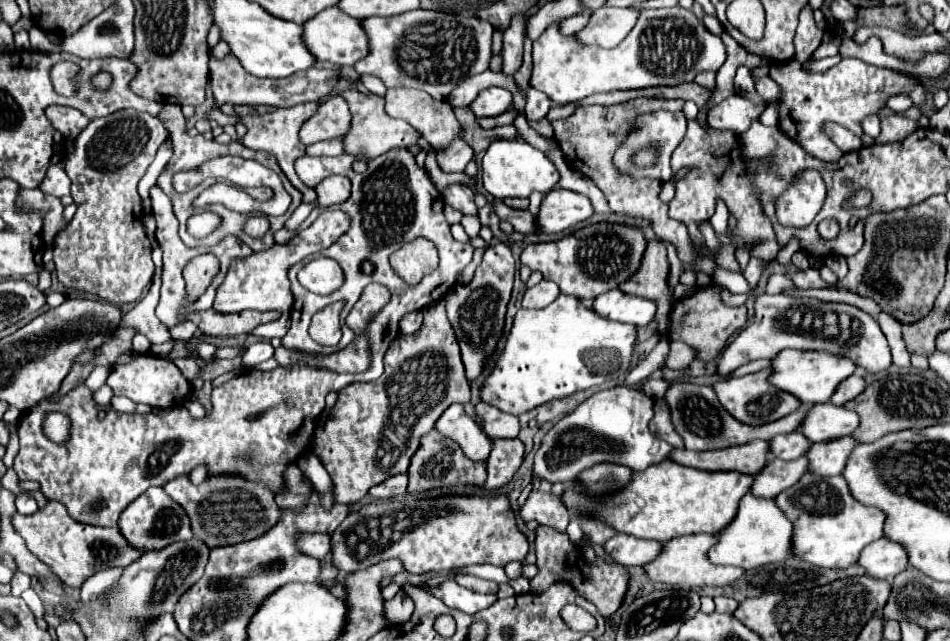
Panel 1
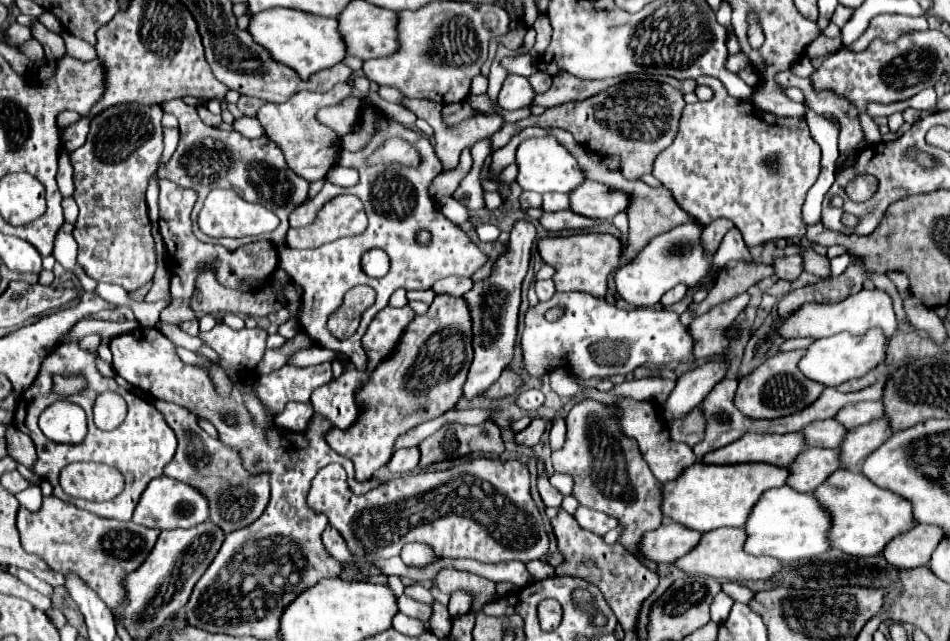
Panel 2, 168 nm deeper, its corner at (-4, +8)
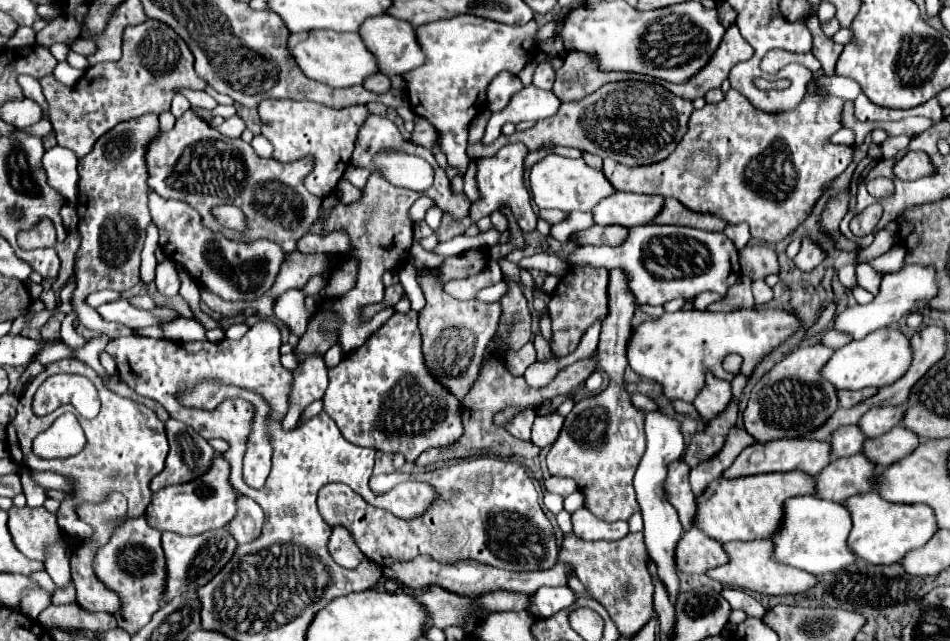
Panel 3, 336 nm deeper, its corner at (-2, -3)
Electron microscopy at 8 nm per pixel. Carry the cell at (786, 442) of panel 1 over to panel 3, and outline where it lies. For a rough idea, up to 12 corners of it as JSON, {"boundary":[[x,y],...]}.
{"boundary":[[846,425],[832,435],[832,457],[862,451],[866,437],[858,425]]}

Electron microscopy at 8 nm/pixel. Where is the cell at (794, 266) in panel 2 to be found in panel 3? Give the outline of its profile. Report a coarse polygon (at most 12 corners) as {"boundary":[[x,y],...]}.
{"boundary":[[766,245],[740,249],[742,273],[764,279],[778,273],[776,251]]}

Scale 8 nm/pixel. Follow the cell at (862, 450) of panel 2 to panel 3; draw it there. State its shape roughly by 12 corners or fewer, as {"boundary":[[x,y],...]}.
{"boundary":[[904,425],[868,439],[862,453],[878,469],[908,457],[920,437]]}

